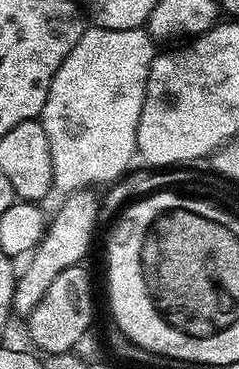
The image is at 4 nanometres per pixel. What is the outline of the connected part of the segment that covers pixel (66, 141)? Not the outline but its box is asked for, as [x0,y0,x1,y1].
[40,26,156,194]

